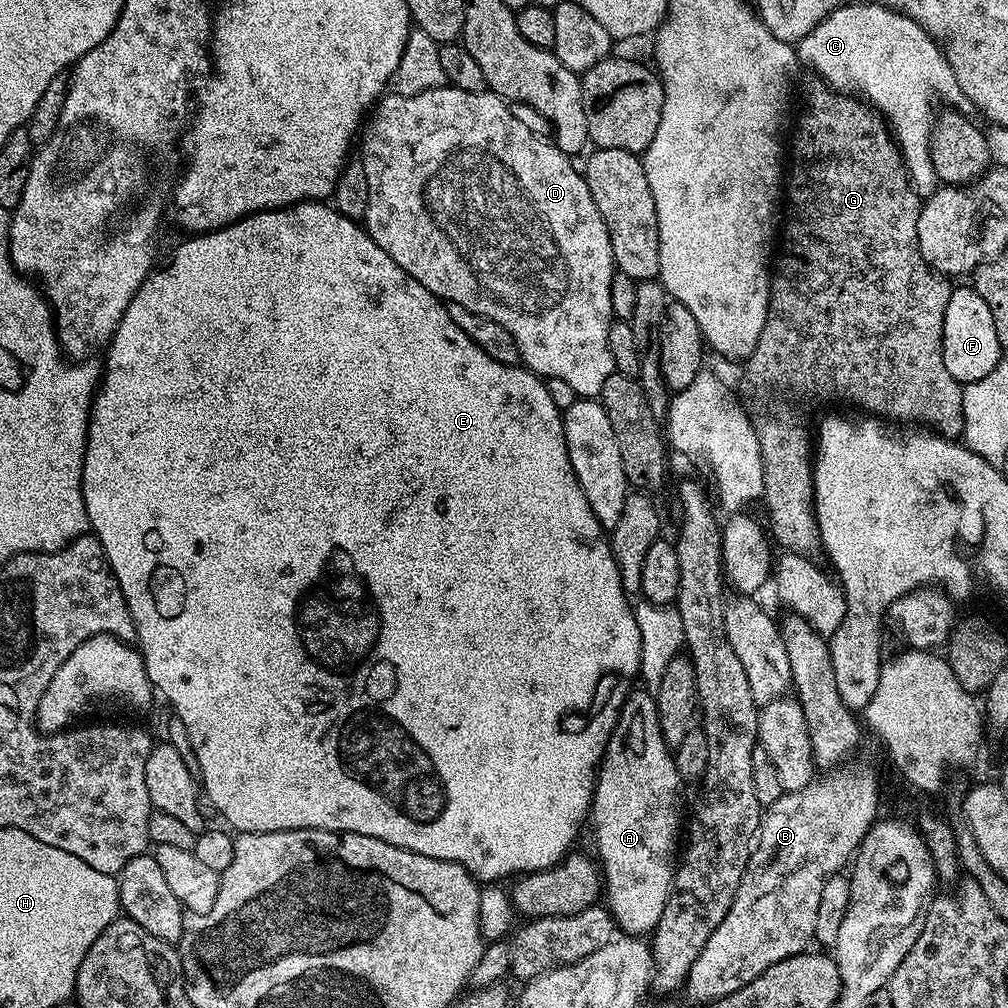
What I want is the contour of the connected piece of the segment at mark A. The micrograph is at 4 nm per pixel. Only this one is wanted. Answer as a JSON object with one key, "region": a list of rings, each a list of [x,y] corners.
{"region":[[[647,690],[629,692],[608,739],[604,759],[600,761],[590,809],[591,835],[602,865],[602,892],[606,900],[608,896],[606,907],[615,916],[621,933],[630,936],[651,933],[662,918],[662,910],[666,910],[666,902],[672,897],[672,878],[678,863],[676,839],[682,836],[680,811],[684,808],[684,788],[686,782],[676,769],[673,749],[662,738],[655,695]]]}

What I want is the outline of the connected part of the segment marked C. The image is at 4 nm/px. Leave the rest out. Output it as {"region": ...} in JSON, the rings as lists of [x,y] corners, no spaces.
{"region":[[[846,2],[800,40],[798,56],[801,61],[812,63],[813,70],[820,75],[817,77],[829,88],[863,98],[887,119],[916,191],[927,198],[938,184],[932,165],[934,125],[924,124],[924,112],[928,112],[930,106],[928,92],[924,92],[924,84],[920,84],[920,80],[916,80],[916,84],[912,84],[912,80],[904,84],[904,72],[900,72],[900,68],[916,68],[916,72],[924,68],[924,56],[916,56],[916,60],[900,60],[900,28],[916,36],[918,25],[917,20],[909,20],[907,16],[896,20],[896,9],[886,8],[880,2]]]}

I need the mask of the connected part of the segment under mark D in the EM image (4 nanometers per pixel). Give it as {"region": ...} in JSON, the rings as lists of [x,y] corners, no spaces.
{"region":[[[445,86],[413,96],[385,95],[375,105],[359,137],[358,159],[366,170],[366,182],[370,185],[370,206],[366,206],[362,224],[368,236],[374,238],[374,242],[378,242],[386,254],[390,254],[392,261],[402,266],[410,278],[422,282],[426,290],[443,298],[448,304],[466,306],[466,310],[494,318],[498,326],[506,326],[506,330],[510,330],[514,336],[523,367],[528,371],[541,378],[562,378],[562,382],[567,382],[575,390],[577,397],[596,398],[606,378],[610,378],[610,374],[616,371],[614,358],[610,354],[610,326],[614,319],[610,286],[614,283],[616,272],[610,234],[606,230],[606,222],[602,222],[602,214],[598,214],[598,206],[594,206],[594,198],[590,194],[590,186],[584,181],[584,173],[574,170],[572,160],[561,148],[547,139],[544,141],[542,137],[535,136],[508,108],[511,108],[509,101],[491,90],[467,92]]]}

